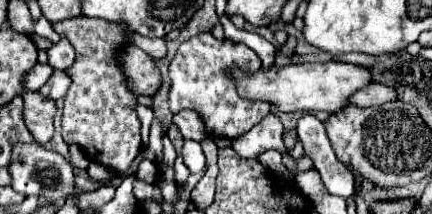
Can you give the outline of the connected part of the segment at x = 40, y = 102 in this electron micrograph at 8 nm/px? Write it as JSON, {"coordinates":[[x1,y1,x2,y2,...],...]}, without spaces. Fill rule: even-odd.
{"coordinates":[[40,91,24,93,24,121,36,143,44,145,52,139,54,115,56,115,56,103,52,99,42,97]]}

